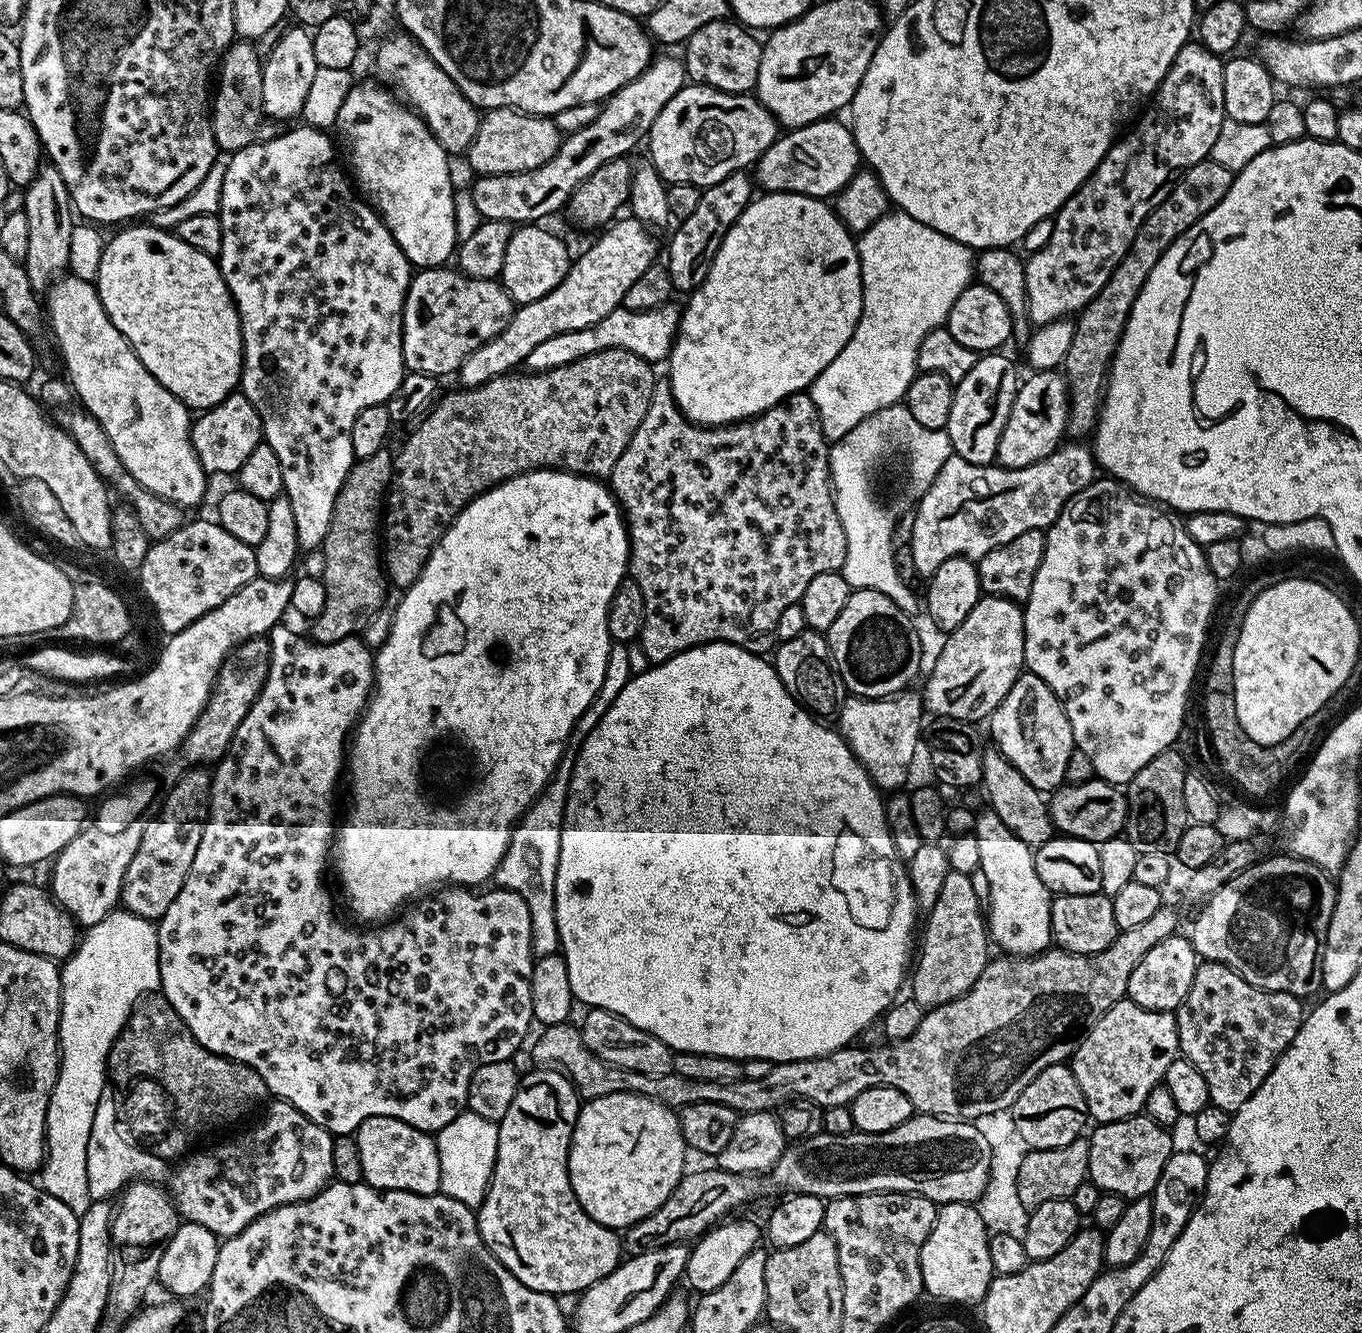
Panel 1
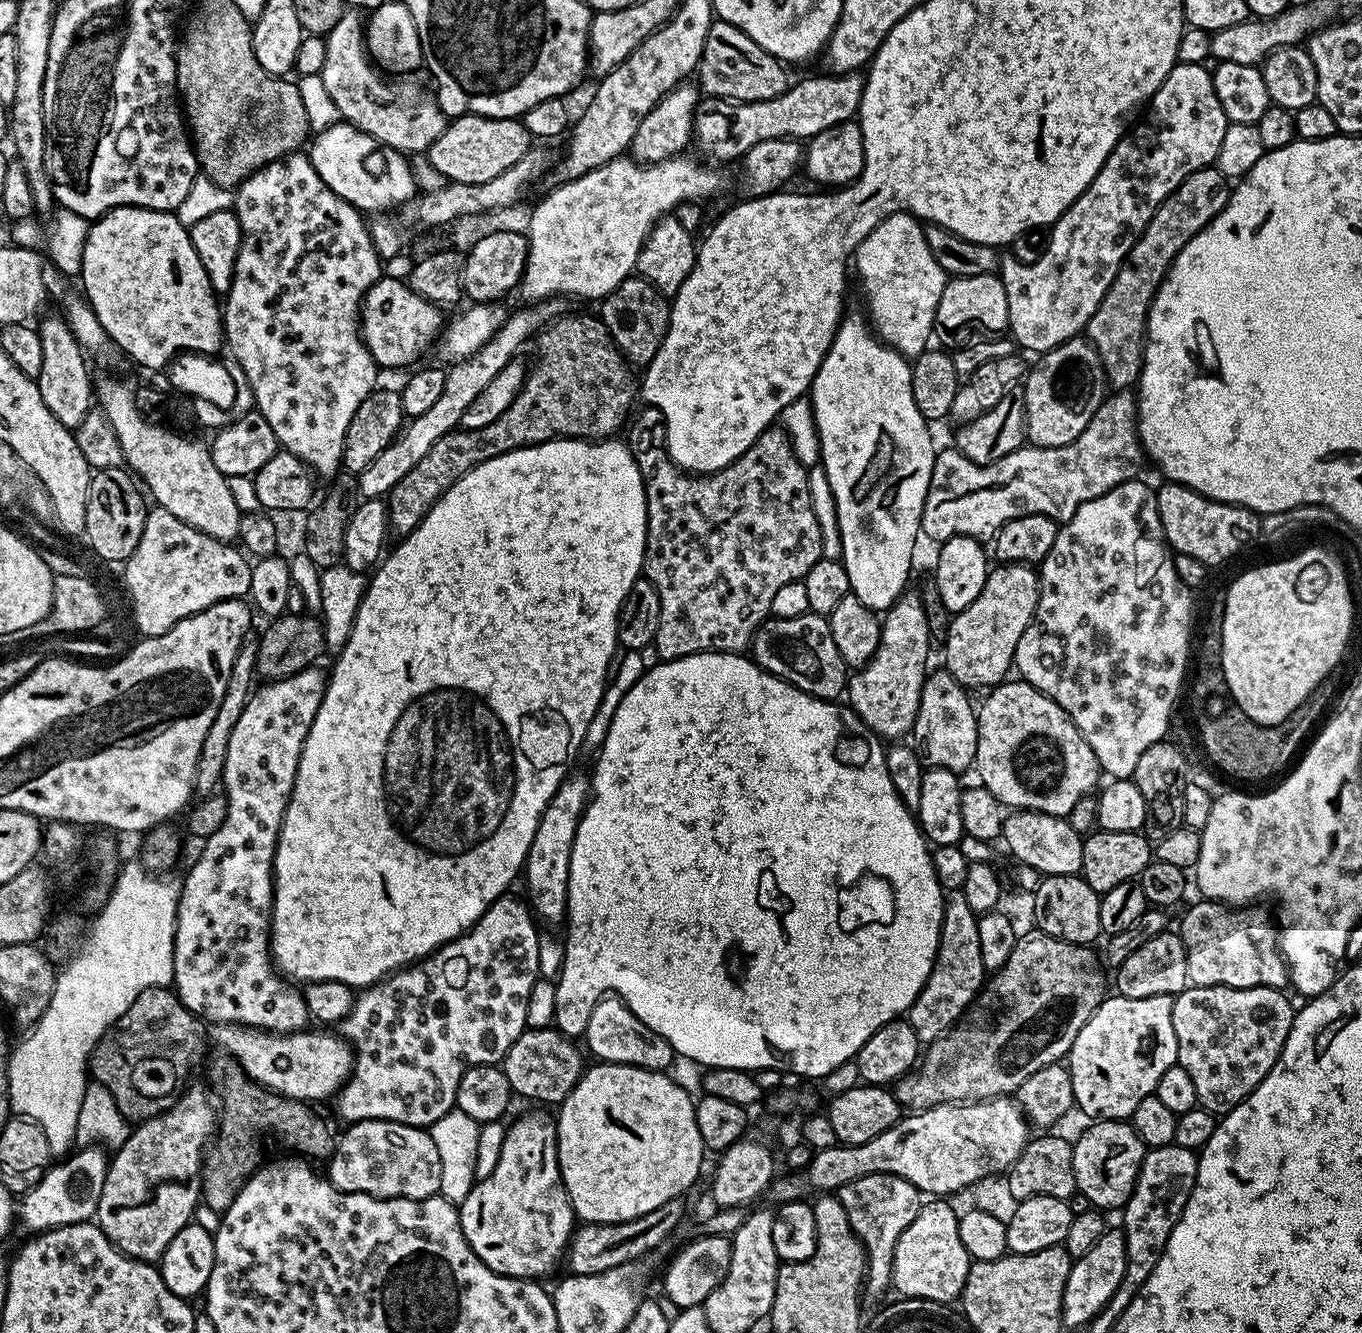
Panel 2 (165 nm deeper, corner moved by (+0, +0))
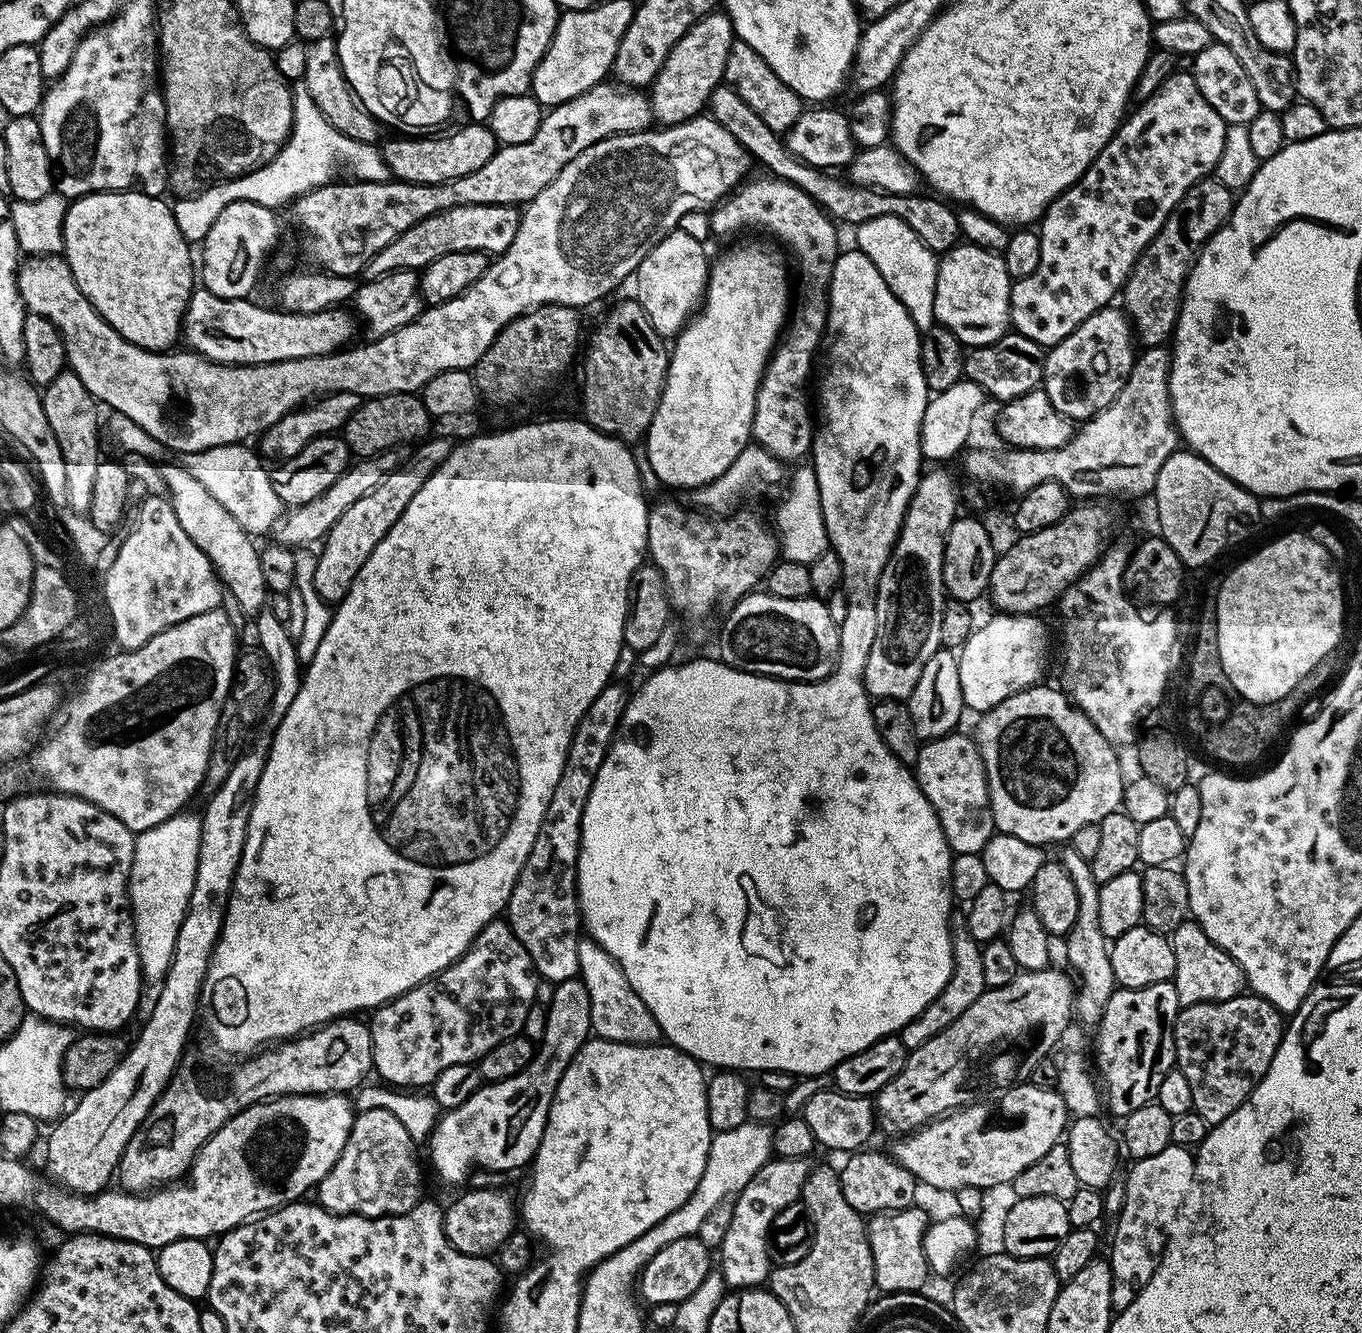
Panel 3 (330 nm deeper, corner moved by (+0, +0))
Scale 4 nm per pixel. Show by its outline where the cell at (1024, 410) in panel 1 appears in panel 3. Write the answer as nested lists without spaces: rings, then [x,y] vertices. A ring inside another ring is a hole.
[[[1119,307],[1100,308],[1062,342],[1051,345],[1044,357],[1042,387],[1046,398],[1068,420],[1083,422],[1110,406],[1122,390],[1134,359],[1132,323]]]

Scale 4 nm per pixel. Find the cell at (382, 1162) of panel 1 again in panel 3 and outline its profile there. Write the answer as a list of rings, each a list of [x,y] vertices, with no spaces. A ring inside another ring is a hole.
[[[366,1110],[353,1119],[350,1138],[334,1162],[330,1174],[318,1185],[318,1203],[327,1212],[338,1216],[401,1216],[420,1203],[424,1192],[424,1176],[420,1173],[420,1160],[416,1157],[417,1141],[406,1134],[406,1126],[390,1114],[390,1110]]]

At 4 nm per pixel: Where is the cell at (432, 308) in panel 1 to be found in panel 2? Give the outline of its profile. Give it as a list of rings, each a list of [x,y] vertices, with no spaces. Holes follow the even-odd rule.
[[[388,274],[370,286],[360,310],[360,335],[363,347],[384,368],[400,368],[426,346],[433,345],[438,336],[437,305],[423,300],[403,279],[395,280]]]

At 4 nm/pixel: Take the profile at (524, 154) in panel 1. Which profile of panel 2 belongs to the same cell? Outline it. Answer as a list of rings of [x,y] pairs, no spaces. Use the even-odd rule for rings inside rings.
[[[457,116],[445,127],[441,137],[427,150],[429,162],[454,184],[481,184],[498,178],[518,158],[527,154],[530,137],[519,119],[503,120],[489,116]]]

